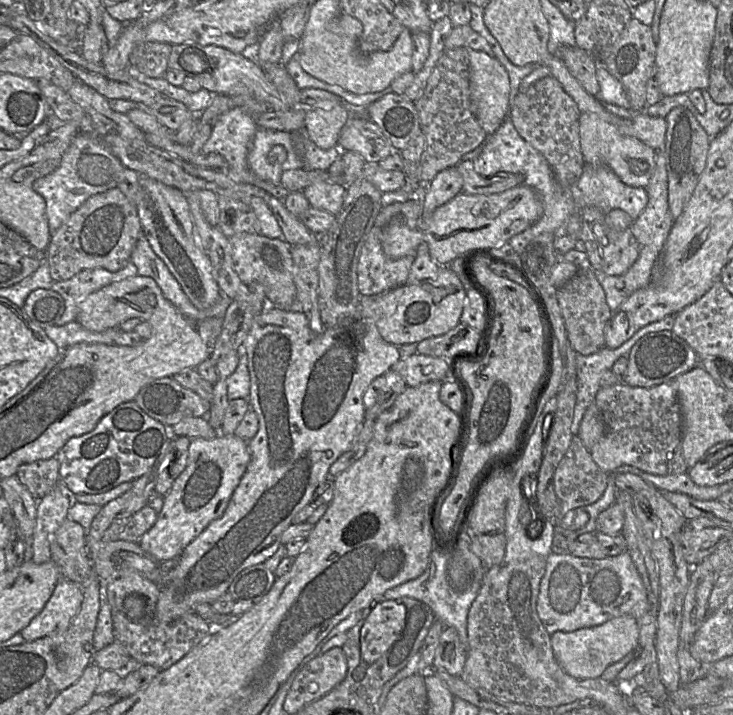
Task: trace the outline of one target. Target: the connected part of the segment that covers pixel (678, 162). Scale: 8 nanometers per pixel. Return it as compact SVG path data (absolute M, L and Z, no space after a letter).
M673 108L666 116L665 165L668 175L668 204L674 220L683 212L703 172L710 141L707 133L694 115L686 108Z

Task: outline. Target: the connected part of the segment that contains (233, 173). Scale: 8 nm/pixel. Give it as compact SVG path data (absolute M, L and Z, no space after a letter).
M234 107L218 119L214 125L211 135L202 148L202 152L209 154L212 152L222 155L228 163L228 175L235 181L253 184L277 199L283 200L289 190L282 185L276 186L273 183L257 177L248 166L248 153L251 142L256 134L258 126L254 117L240 107Z

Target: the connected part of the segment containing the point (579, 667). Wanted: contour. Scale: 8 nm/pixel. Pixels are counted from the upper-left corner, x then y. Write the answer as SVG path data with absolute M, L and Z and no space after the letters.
M623 615L598 626L572 632L556 631L550 640L554 656L566 673L578 679L598 678L609 665L638 649L639 628L633 616Z

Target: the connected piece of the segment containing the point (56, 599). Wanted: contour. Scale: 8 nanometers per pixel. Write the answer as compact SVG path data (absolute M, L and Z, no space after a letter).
M61 578L42 611L19 633L25 642L31 642L65 631L78 613L82 600L82 587Z

